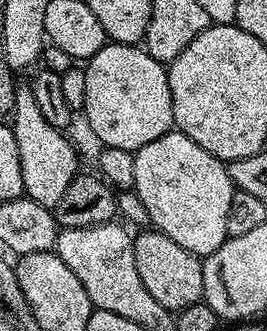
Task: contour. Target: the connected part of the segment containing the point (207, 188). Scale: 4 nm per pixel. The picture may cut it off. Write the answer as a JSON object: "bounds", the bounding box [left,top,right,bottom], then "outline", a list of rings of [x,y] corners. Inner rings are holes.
{"bounds":[134,130,234,258],"outline":[[[173,130],[136,149],[134,182],[134,194],[142,198],[142,206],[146,206],[155,231],[166,234],[178,242],[178,246],[203,258],[228,239],[226,217],[230,215],[230,198],[234,191],[228,165],[202,150],[185,132]]]}

